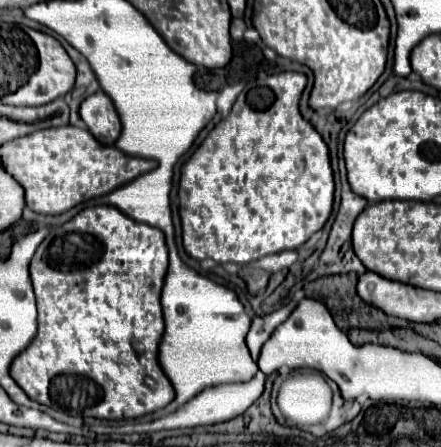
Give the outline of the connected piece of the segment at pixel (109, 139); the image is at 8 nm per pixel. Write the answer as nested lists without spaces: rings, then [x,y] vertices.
[[[97,91],[85,99],[85,103],[81,103],[79,115],[97,141],[105,145],[113,145],[117,141],[121,133],[121,121],[113,107],[113,101],[103,91]]]

